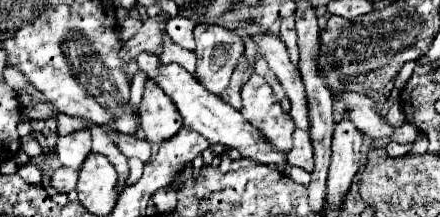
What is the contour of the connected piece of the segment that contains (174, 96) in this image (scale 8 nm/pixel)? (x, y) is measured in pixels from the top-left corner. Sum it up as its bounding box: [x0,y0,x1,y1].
[137,52,287,172]

